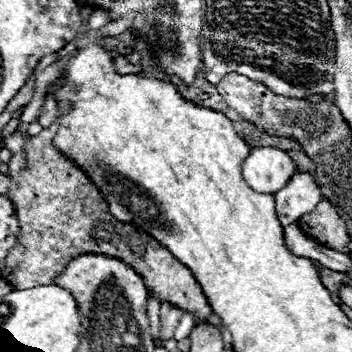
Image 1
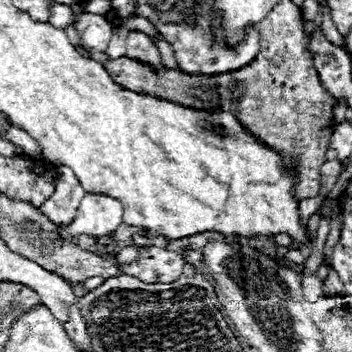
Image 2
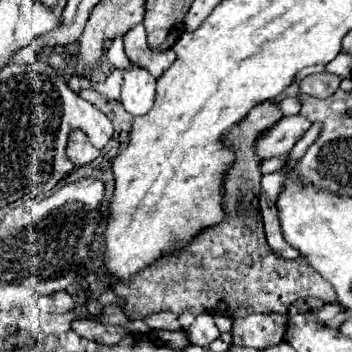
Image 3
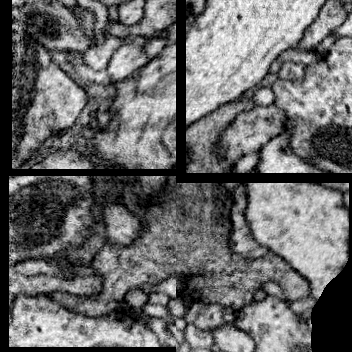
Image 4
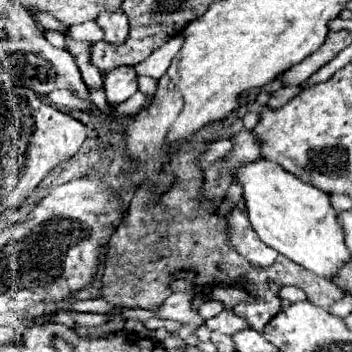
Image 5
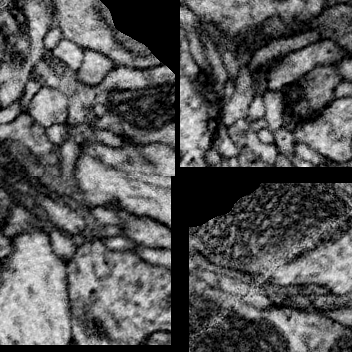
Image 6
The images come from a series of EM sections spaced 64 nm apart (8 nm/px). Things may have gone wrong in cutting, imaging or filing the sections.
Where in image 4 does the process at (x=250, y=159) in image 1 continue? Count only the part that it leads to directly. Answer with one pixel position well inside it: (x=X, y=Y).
(x=127, y=59)

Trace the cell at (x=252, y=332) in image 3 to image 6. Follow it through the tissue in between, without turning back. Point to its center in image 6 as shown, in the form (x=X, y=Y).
(x=263, y=153)

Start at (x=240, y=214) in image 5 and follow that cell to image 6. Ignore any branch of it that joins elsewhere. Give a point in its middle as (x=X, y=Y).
(x=329, y=135)

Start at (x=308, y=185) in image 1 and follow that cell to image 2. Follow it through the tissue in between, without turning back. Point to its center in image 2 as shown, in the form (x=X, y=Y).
(x=62, y=208)

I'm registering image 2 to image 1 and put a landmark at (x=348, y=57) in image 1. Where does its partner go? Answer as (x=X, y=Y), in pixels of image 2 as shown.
(x=74, y=335)

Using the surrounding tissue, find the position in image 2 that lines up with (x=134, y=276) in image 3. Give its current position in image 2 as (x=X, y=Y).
(x=287, y=199)

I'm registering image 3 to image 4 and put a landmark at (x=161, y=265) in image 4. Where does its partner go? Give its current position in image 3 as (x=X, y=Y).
(x=180, y=283)

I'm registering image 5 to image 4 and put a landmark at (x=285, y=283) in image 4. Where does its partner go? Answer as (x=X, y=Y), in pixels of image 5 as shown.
(x=308, y=290)

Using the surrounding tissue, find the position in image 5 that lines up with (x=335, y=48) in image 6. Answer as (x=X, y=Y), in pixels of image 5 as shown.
(x=171, y=214)

